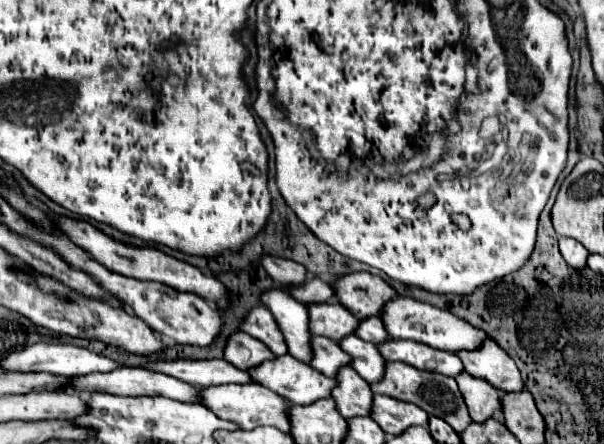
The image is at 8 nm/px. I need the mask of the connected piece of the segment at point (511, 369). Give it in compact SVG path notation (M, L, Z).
M485 341L485 345L477 351L457 353L465 365L465 371L471 377L485 379L489 385L499 389L501 393L525 391L525 383L519 375L515 361L493 341Z

